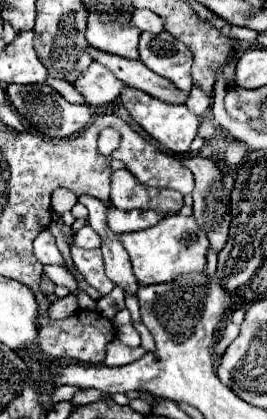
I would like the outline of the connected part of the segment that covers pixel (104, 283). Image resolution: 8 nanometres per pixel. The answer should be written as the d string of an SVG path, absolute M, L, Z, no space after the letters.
M71 244L71 258L73 258L75 268L83 274L89 286L99 290L101 294L109 294L113 290L113 282L107 278L103 270L103 258L101 258L99 248L83 250L77 244Z

